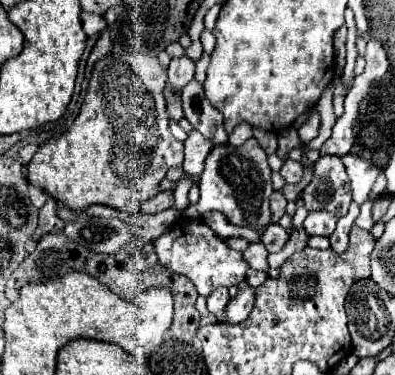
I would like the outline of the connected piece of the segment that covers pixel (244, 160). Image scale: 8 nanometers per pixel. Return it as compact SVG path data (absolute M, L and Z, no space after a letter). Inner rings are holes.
M255 137L247 139L239 147L229 143L213 147L199 177L199 189L199 201L185 211L185 217L201 217L209 211L221 211L231 223L251 227L259 233L263 233L263 229L269 225L269 197L273 193L271 169L267 165L267 153L261 149Z

